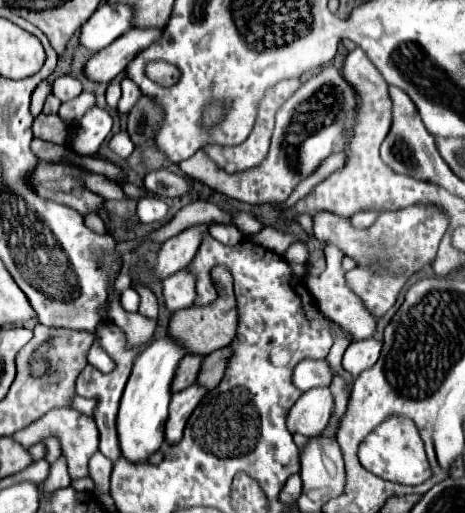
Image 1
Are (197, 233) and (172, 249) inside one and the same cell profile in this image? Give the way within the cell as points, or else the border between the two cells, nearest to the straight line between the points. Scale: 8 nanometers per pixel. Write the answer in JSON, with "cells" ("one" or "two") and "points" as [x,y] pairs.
{"cells":"one","points":[[184,244]]}

